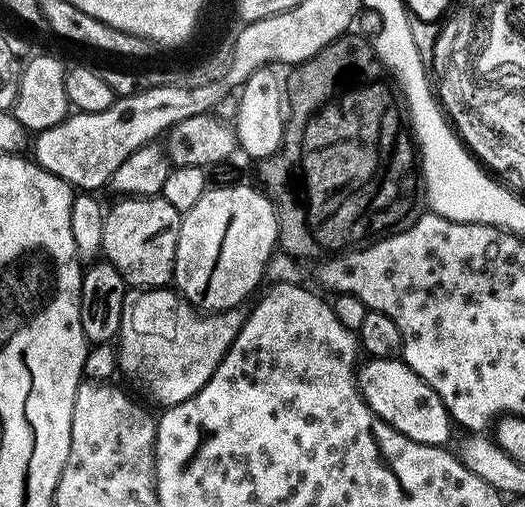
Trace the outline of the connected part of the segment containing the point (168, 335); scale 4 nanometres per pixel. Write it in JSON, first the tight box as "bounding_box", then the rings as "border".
{"bounding_box":[117,287,252,409],"border":[[[169,287],[148,288],[136,295],[135,299],[133,297],[125,303],[122,311],[117,336],[120,372],[143,384],[152,399],[166,409],[195,396],[208,383],[251,315],[252,304],[245,302],[223,312],[200,313],[196,308],[187,306],[182,296]]]}

